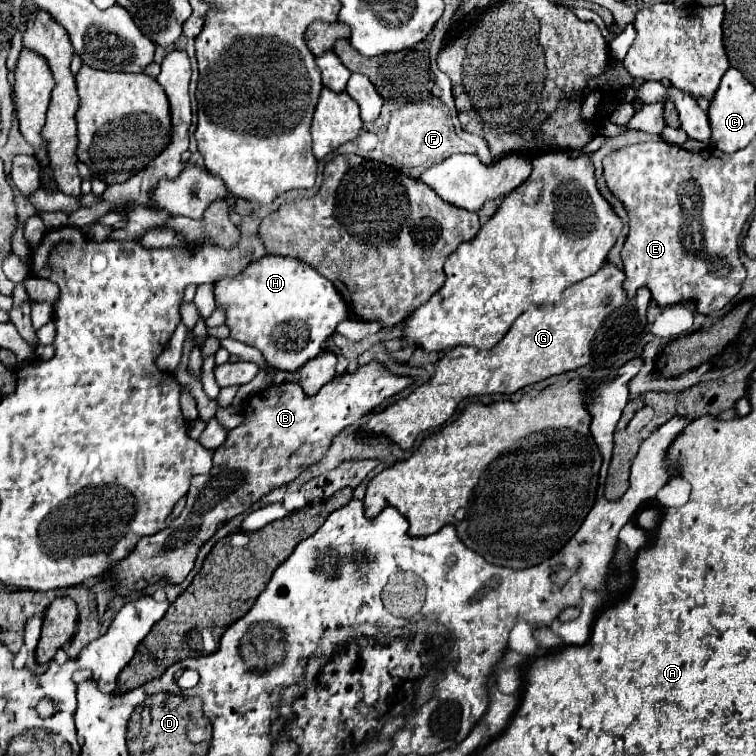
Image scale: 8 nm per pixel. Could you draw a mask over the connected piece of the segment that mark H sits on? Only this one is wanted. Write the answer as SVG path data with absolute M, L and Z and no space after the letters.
M266 255L258 261L248 263L246 269L242 269L238 275L218 281L214 285L214 291L218 303L226 307L226 325L230 327L230 337L256 347L270 367L282 371L296 371L308 359L322 353L326 339L336 331L338 323L348 317L348 307L344 299L326 277L322 277L314 267L306 265L304 261L282 255Z

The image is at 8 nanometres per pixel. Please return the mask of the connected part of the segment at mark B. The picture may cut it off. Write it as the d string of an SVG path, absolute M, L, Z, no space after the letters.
M380 361L366 363L354 373L336 375L316 395L306 395L298 383L270 385L246 399L242 405L244 421L228 431L228 439L214 451L214 467L206 475L192 479L186 495L188 503L180 517L158 535L138 541L138 547L118 567L112 577L120 593L144 589L148 583L168 579L180 583L194 567L194 559L204 541L232 517L244 513L272 489L298 479L306 469L318 463L330 449L334 437L350 425L360 423L384 399L412 385L406 375L394 375Z

